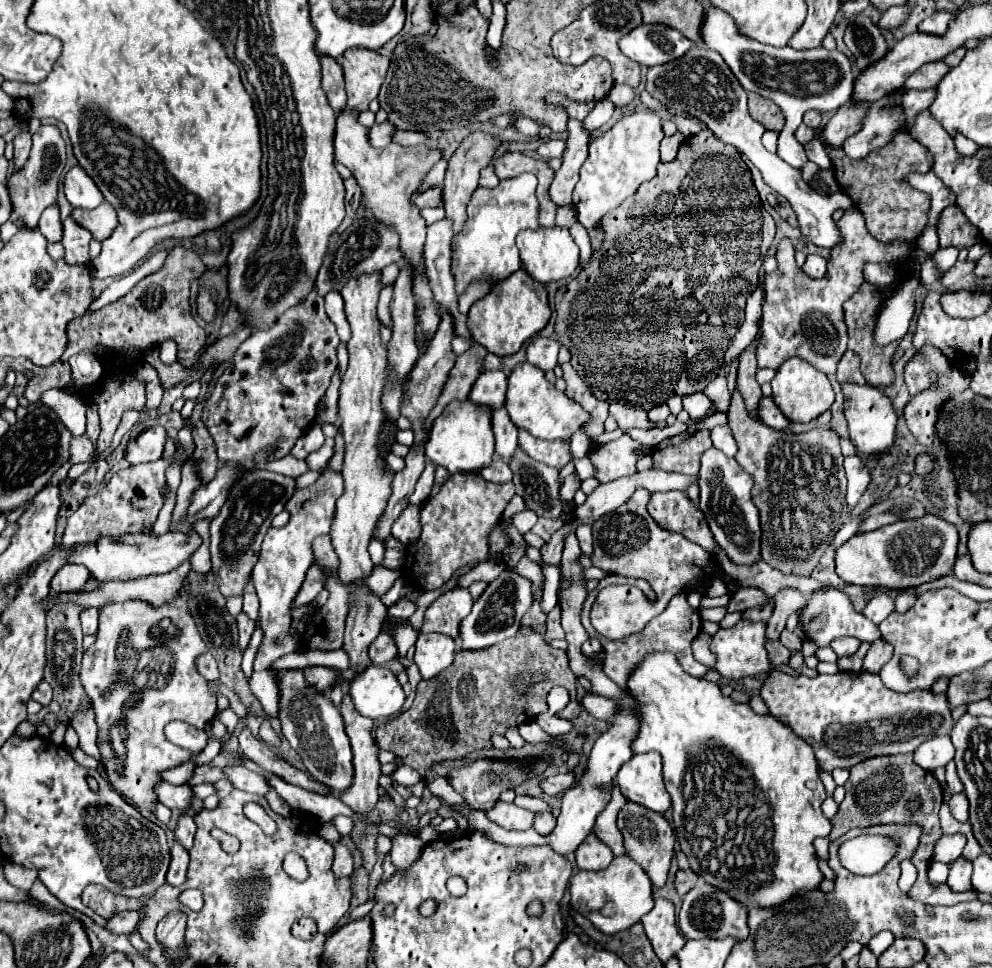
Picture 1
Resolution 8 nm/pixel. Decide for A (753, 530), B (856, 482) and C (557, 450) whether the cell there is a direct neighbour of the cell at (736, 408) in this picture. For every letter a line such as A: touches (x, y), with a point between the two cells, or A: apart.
A: touches (753, 502)
B: touches (846, 484)
C: apart

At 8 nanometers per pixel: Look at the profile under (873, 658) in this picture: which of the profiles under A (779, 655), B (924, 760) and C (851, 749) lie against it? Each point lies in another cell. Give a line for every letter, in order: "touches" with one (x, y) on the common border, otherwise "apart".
A: apart
B: apart
C: touches (869, 671)

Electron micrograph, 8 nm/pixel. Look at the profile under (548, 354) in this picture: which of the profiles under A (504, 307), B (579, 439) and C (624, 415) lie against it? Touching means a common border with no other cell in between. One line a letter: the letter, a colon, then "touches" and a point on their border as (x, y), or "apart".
A: touches (531, 337)
B: apart
C: apart

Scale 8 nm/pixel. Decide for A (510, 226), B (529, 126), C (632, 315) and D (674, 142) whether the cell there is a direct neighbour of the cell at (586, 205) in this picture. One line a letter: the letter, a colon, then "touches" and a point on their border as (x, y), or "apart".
A: apart
B: apart
C: touches (620, 204)
D: touches (659, 147)

